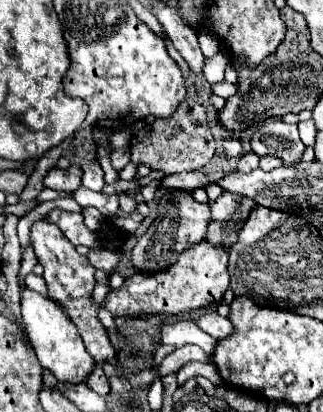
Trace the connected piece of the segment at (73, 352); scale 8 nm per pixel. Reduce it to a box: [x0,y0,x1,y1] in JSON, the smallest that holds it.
[21,290,95,384]

